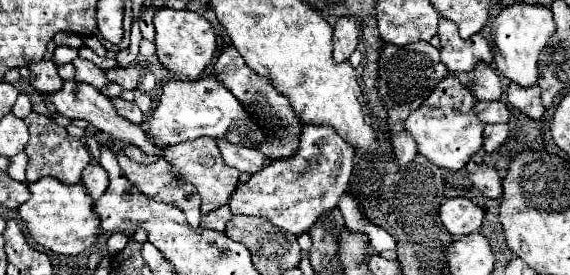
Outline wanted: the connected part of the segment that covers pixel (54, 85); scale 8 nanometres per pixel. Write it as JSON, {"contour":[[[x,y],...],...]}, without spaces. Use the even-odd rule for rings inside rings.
{"contour":[[[31,61],[29,67],[29,83],[41,93],[53,93],[63,87],[63,79],[57,73],[57,65],[53,61]]]}

